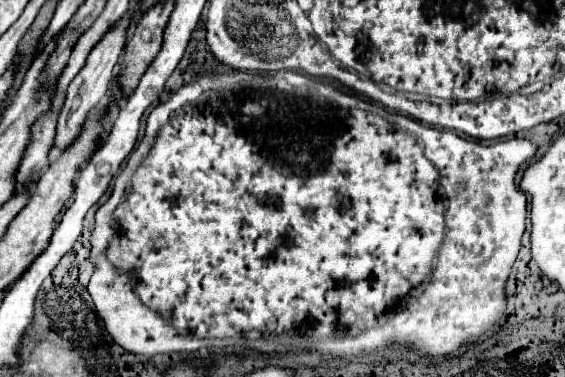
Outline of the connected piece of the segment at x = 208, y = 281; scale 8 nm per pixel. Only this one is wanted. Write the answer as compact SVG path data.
M235 72L203 76L193 84L179 88L165 104L157 106L147 118L145 138L137 150L131 152L125 168L117 174L109 200L95 212L95 228L89 238L93 246L91 262L95 264L95 272L89 282L89 294L113 340L127 352L145 356L179 353L197 358L201 350L208 348L211 356L226 353L226 348L247 350L249 346L253 350L265 350L266 353L285 352L289 348L317 351L327 359L353 359L385 349L387 344L393 342L411 342L421 354L437 358L447 356L455 352L459 344L485 334L505 312L503 290L521 246L527 216L527 198L515 186L515 176L517 170L535 156L537 150L533 150L533 144L527 140L505 140L483 146L479 142L459 138L454 131L423 126L415 119L409 120L389 112L384 115L387 122L381 113L385 112L381 106L363 102L353 94L343 94L341 90L335 90L319 80L311 80L299 72L277 72L271 78L249 72L237 74L239 78L235 78Z

